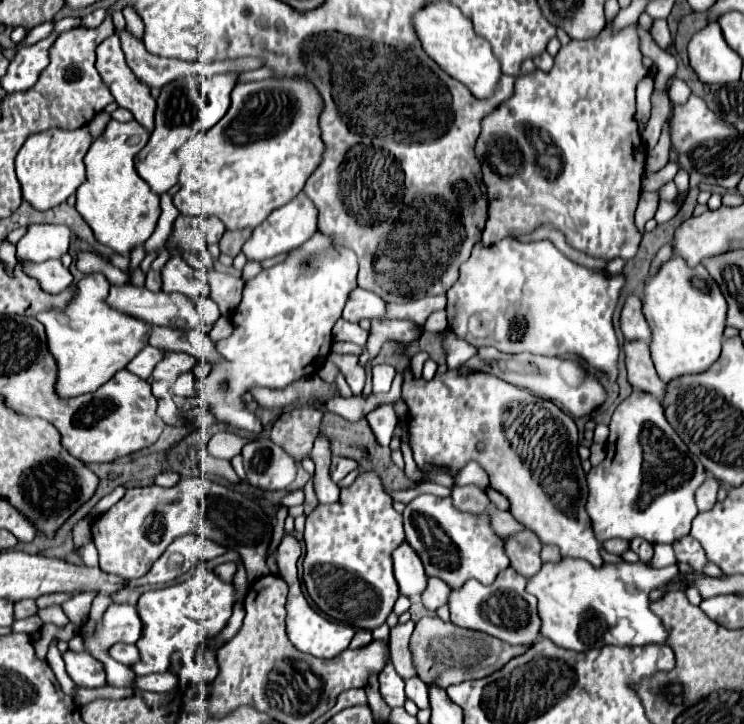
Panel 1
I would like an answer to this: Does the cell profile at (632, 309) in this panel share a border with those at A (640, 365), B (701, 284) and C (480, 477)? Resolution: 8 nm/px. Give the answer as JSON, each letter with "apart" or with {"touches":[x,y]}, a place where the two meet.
{"A":{"touches":[637,340]},"B":{"touches":[646,320]},"C":"apart"}

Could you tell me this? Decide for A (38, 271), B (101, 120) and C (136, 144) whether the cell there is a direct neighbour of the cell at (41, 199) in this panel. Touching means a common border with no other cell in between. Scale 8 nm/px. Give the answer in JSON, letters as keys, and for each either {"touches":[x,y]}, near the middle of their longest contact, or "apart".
{"A":"apart","B":{"touches":[90,132]},"C":{"touches":[85,167]}}

